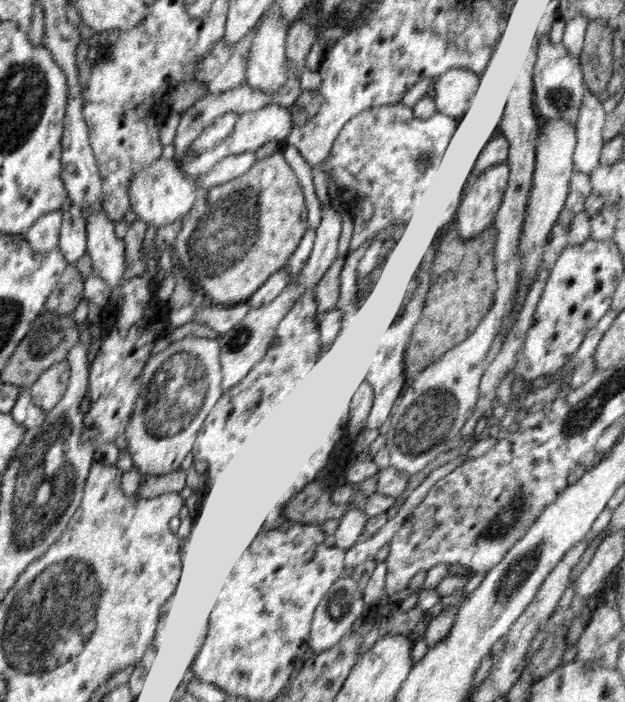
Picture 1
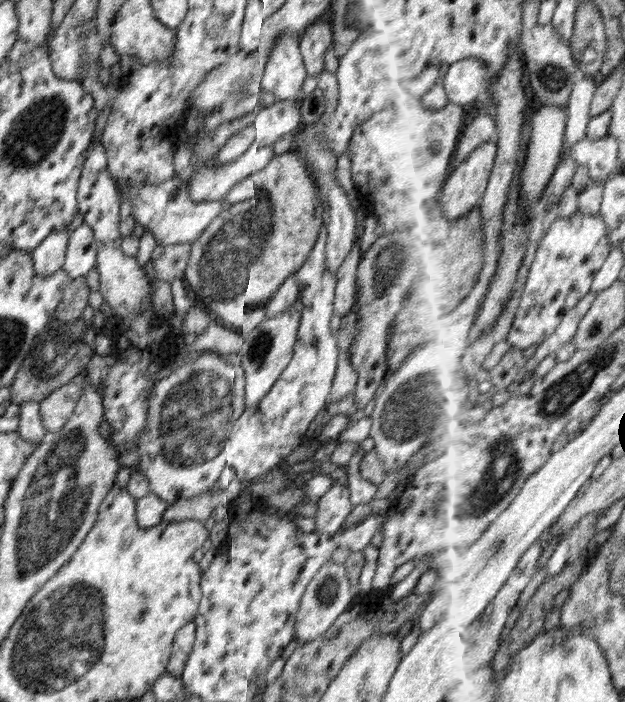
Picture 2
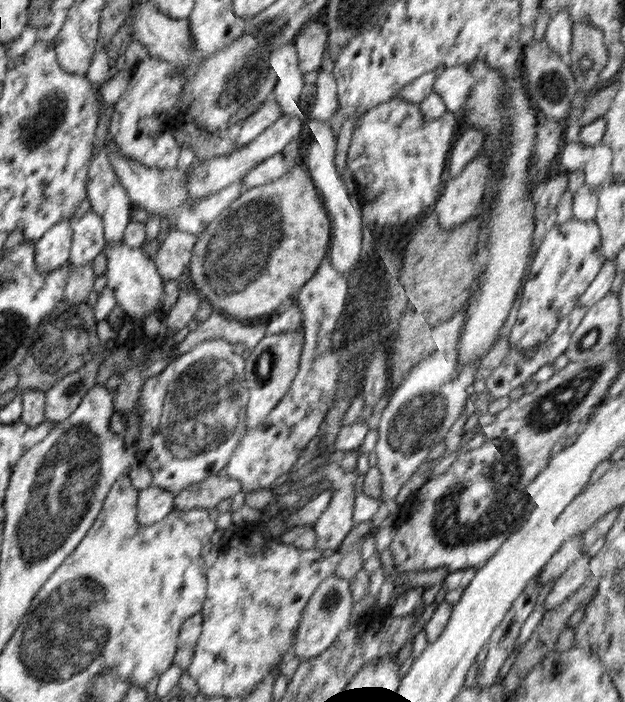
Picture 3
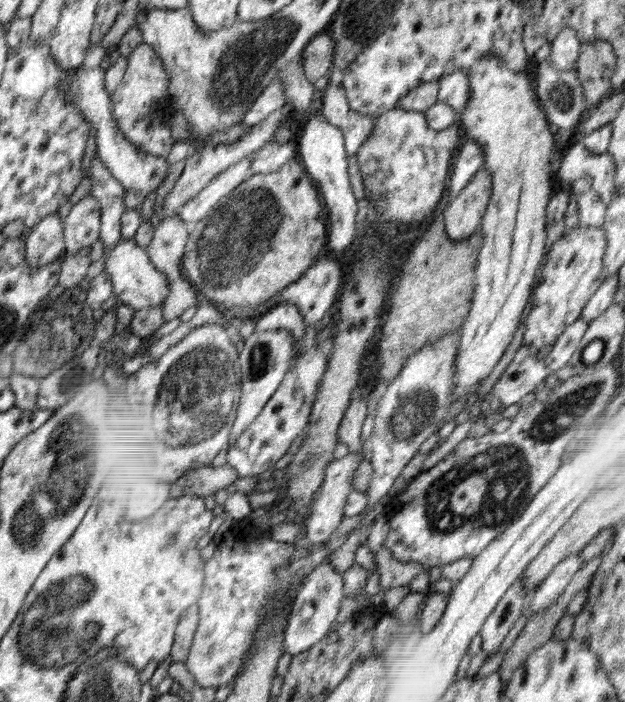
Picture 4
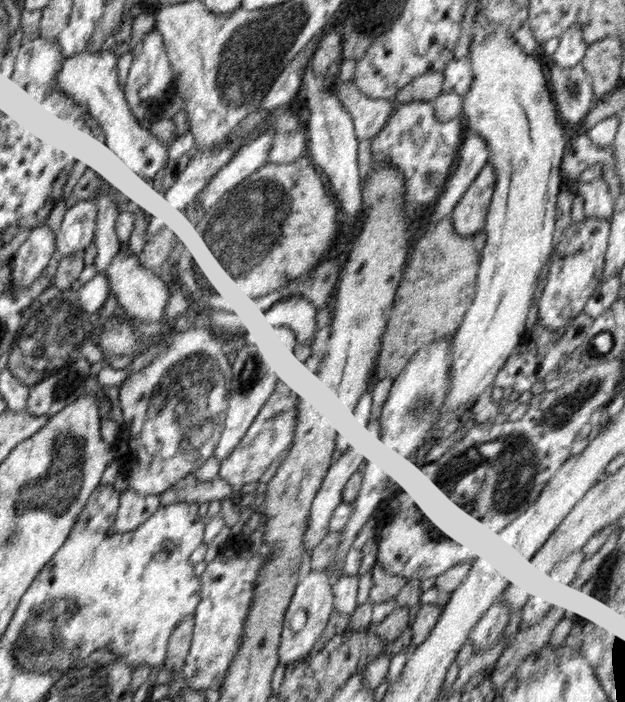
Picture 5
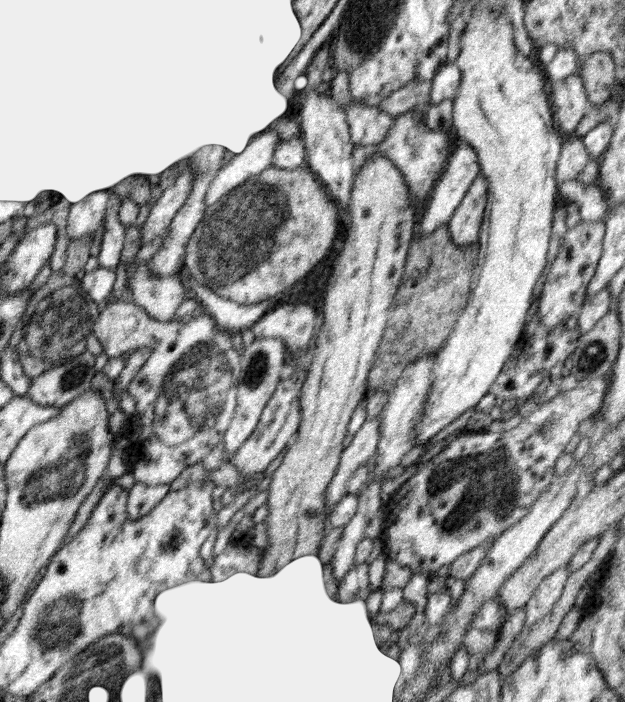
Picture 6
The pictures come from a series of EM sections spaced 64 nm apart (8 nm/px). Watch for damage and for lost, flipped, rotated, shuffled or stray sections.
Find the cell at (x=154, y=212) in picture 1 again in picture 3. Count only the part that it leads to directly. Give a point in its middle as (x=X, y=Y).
(x=165, y=193)

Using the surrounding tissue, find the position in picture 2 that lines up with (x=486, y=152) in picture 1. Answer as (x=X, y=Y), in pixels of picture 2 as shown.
(x=473, y=128)

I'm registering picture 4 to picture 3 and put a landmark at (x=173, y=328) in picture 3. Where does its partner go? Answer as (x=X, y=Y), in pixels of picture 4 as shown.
(x=167, y=319)

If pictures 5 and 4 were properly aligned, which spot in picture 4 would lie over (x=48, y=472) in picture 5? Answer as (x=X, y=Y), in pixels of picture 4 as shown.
(x=56, y=462)

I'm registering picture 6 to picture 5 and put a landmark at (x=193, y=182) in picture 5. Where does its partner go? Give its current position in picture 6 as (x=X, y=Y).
(x=188, y=188)

